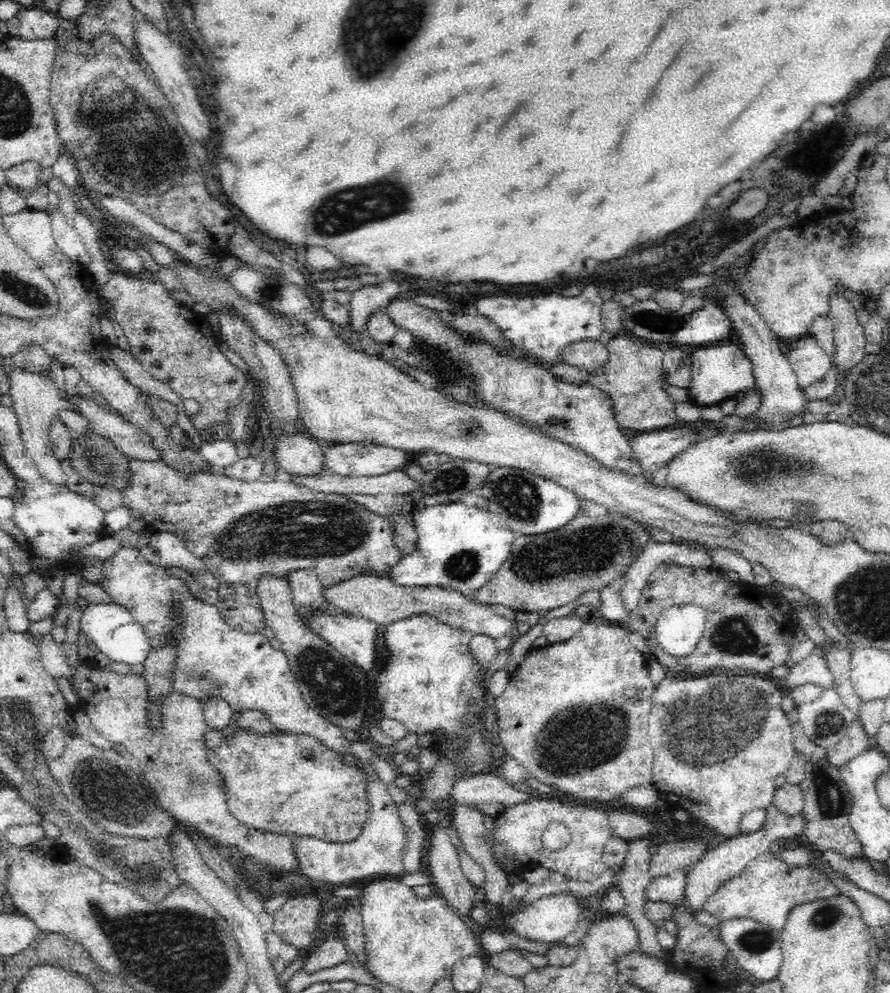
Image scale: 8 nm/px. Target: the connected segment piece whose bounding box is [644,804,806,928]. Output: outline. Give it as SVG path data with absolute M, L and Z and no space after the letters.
M770 804L770 816L768 816L768 822L762 826L762 830L754 832L754 834L740 834L736 838L724 838L718 846L710 848L702 860L698 860L692 870L686 874L686 890L684 890L684 900L678 904L670 904L670 902L650 902L646 900L644 902L644 912L646 916L650 918L650 922L656 926L656 928L664 928L664 922L666 920L672 920L674 916L674 910L676 908L684 908L686 912L690 914L704 914L704 904L708 902L708 898L712 898L720 886L724 886L728 880L736 878L742 874L742 870L754 860L758 858L760 854L764 852L770 852L770 846L778 840L800 840L802 834L804 834L804 824L806 818L804 818L804 812L800 812L798 816L786 816L784 812L780 812L774 804Z

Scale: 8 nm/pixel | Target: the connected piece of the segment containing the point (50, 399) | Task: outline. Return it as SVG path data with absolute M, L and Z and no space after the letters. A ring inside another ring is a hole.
M16 366L8 372L10 378L10 390L8 394L12 396L12 408L16 410L18 416L18 424L22 430L22 440L26 444L28 456L34 460L38 472L42 478L46 478L48 482L54 482L56 486L66 486L66 474L62 470L62 460L54 456L52 450L52 442L50 442L50 424L52 420L56 420L56 412L58 410L68 410L68 412L80 412L80 408L76 404L72 404L70 400L64 400L54 384L54 380L50 376L36 376L24 370L18 370Z

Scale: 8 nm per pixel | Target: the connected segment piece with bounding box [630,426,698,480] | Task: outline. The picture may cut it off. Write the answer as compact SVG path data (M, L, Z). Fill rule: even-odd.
M664 428L664 430L654 430L654 432L644 432L638 434L630 446L640 462L640 468L644 470L644 476L650 480L654 472L660 468L666 468L672 458L676 458L680 452L696 444L696 434L698 428Z

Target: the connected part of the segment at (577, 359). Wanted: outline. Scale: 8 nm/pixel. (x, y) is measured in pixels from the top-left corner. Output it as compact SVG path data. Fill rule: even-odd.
M596 340L576 342L562 350L562 364L584 368L588 372L600 372L608 364L608 344L600 344Z

